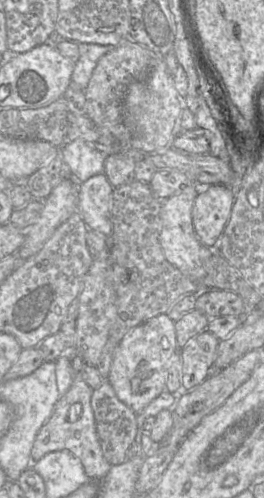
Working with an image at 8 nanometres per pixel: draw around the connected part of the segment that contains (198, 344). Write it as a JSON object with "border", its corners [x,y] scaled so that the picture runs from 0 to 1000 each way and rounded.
{"border":[[[777,663],[682,701],[689,777],[701,783],[727,783],[795,755],[830,685],[807,669]]]}

